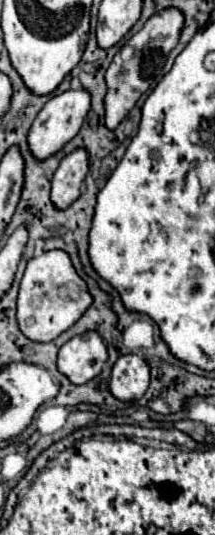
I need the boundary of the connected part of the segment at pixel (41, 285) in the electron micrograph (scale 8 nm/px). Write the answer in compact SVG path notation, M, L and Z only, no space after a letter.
M50 250L34 256L22 276L18 290L18 326L22 334L32 342L50 342L66 332L92 304L92 296L86 290L86 284L72 268L72 262L66 252Z

